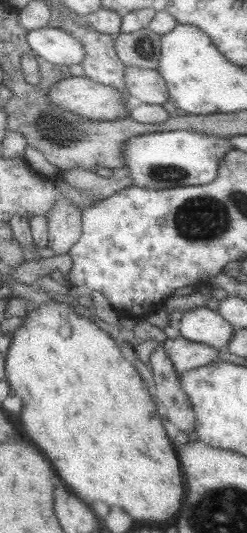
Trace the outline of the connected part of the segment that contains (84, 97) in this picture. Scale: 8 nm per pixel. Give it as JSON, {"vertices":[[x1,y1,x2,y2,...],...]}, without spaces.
{"vertices":[[69,76,54,83,49,88,48,99,53,105,72,111,75,115,80,115,87,119,113,121,117,118,129,117,130,107,127,107,127,103,124,103,120,93,114,87,101,85,87,79,85,76]]}

